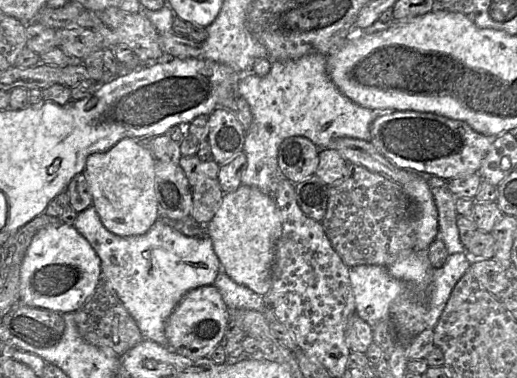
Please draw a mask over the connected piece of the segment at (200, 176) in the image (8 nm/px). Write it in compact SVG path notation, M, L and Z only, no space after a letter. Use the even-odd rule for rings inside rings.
M196 154L182 156L179 165L192 190L193 207L190 216L200 225L207 225L219 209L224 195L218 180L220 165L213 159L201 161Z

